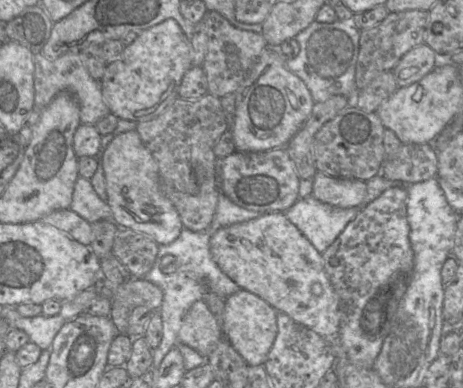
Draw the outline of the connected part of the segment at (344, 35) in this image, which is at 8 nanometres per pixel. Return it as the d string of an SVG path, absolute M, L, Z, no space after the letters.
M315 20L295 36L300 52L294 58L285 58L285 64L304 81L315 103L324 102L335 95L343 95L348 99L348 107L357 106L359 90L355 83L355 71L360 32L351 21L321 23Z

